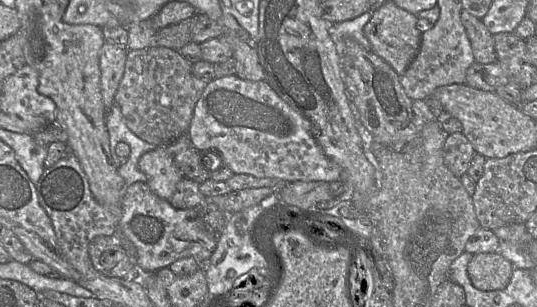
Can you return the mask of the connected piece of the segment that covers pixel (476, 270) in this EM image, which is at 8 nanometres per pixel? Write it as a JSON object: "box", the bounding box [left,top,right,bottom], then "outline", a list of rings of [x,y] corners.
{"box":[468,252,513,291],"outline":[[[498,252],[473,254],[468,264],[472,285],[481,291],[506,288],[510,282],[513,265]]]}

